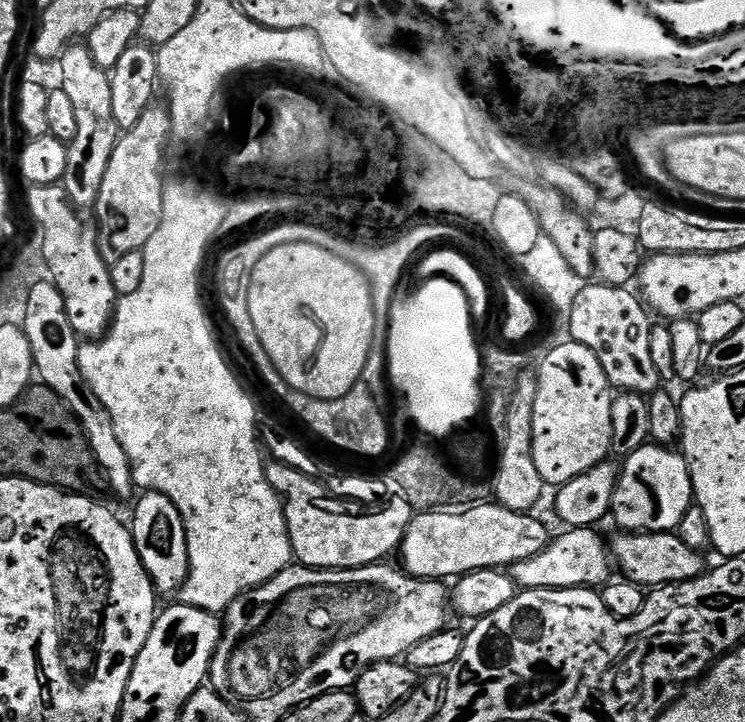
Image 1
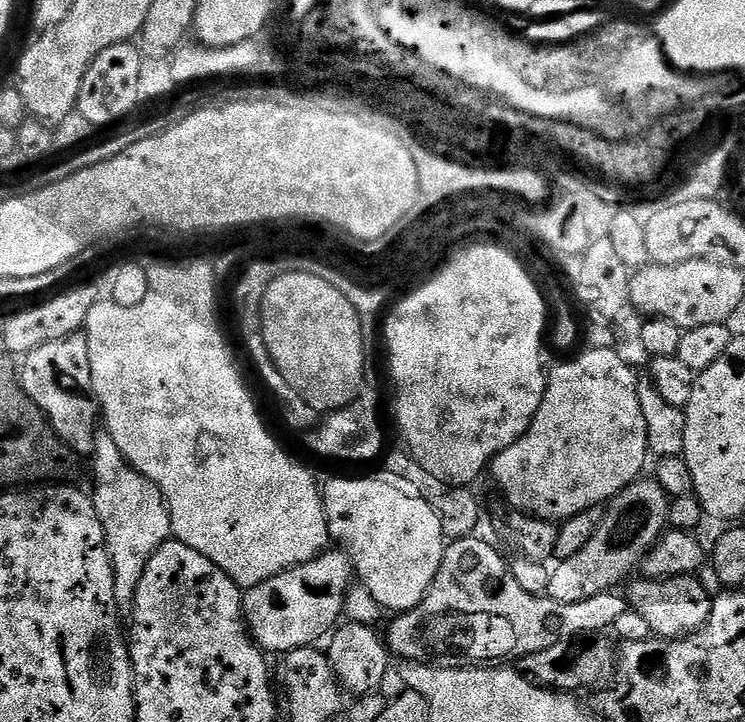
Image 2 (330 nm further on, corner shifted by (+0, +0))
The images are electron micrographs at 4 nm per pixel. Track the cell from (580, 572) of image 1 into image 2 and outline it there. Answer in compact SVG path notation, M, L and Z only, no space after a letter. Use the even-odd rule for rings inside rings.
M679 576L669 580L636 579L627 585L626 604L631 611L642 614L642 618L650 622L653 637L679 640L707 625L712 613L713 597L708 596L707 590L699 584L696 576Z

